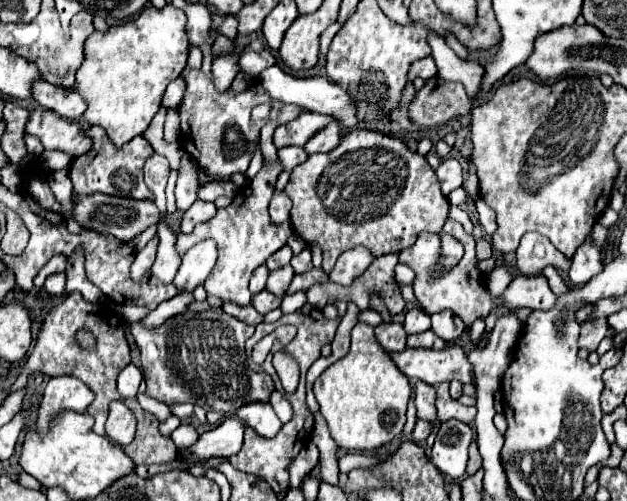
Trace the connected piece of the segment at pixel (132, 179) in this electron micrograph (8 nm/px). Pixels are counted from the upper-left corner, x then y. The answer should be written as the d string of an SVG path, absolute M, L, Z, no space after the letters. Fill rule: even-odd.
M91 127L89 137L93 139L93 151L89 155L81 155L73 161L71 165L71 181L73 181L73 191L79 195L89 195L89 193L105 193L105 195L121 195L129 199L155 199L155 195L147 189L143 181L143 163L145 159L153 153L151 145L143 139L131 139L125 147L115 147L109 137L101 131L101 127Z

